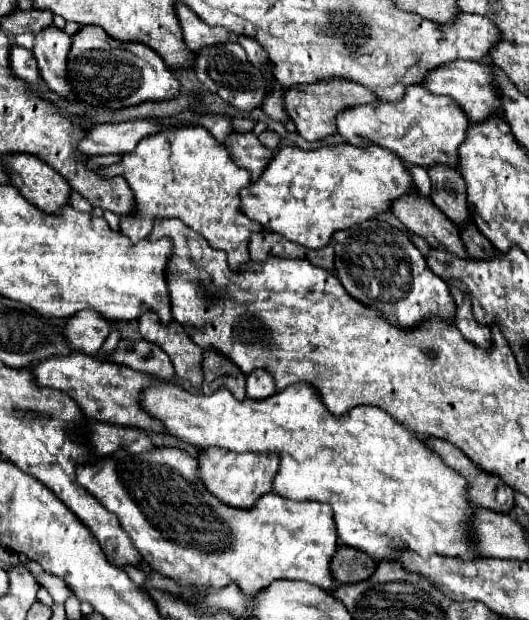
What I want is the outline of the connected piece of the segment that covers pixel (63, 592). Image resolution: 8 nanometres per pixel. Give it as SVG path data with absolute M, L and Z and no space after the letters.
M28 561L24 565L31 570L36 577L37 582L47 589L54 603L64 603L72 596L72 592L64 579L45 572L43 568L34 561Z

